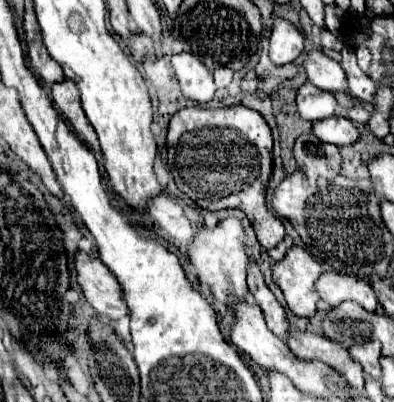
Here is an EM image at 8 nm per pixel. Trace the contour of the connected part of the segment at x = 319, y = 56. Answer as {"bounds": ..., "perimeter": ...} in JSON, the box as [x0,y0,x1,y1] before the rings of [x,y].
{"bounds":[304,50,348,92],"perimeter":[[[310,50],[304,58],[304,68],[308,74],[308,80],[326,92],[348,92],[348,78],[342,66],[328,58],[322,50]]]}

